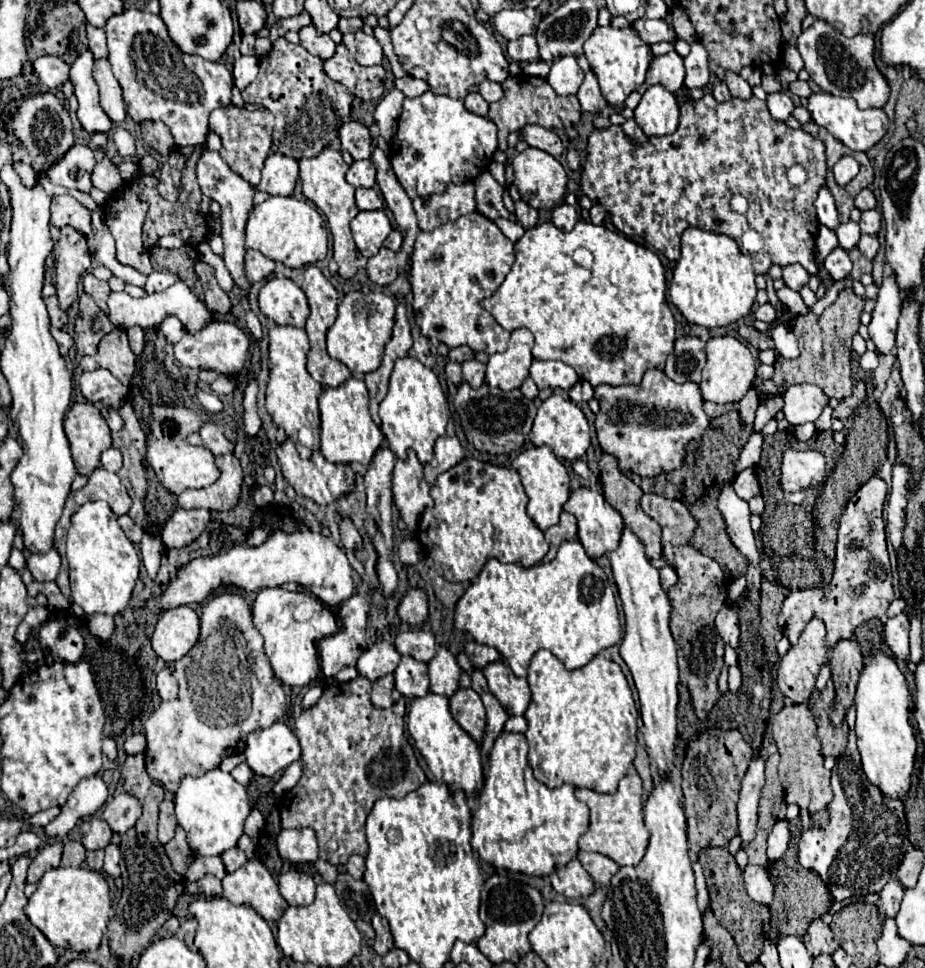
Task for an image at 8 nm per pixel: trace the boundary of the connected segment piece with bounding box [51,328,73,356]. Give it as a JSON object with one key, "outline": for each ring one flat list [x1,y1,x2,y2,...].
{"outline":[[51,328,51,336,53,336,55,342,59,344,59,352,61,352,61,356,67,356,69,348,73,346,73,338,71,338,65,330,59,330,59,328]]}

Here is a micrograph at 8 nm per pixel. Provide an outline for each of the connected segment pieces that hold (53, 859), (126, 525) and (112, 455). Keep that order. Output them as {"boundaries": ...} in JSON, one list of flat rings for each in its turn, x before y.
{"boundaries":[[[53,842,49,846,45,846,31,862,29,866,29,874,27,874,27,882,39,882,39,878,51,870,51,868,57,868,59,866,59,860,61,860,61,842]],[[127,514,119,516,119,524,121,524,123,532,127,534,127,538,129,538,131,542,139,542,139,540,141,540,141,536,143,536,143,528,137,526,137,524,127,516]],[[109,448,101,454,101,464,105,470,109,472,119,472,119,468,123,466,123,458,121,452,117,452,117,448]]]}

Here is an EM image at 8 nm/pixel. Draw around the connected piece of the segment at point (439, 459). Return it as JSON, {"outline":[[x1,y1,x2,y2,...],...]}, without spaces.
{"outline":[[443,436,435,444,435,456,429,464,425,464,425,480,433,486,437,476,443,474,445,470,453,468,463,460,463,448,457,440,457,436]]}

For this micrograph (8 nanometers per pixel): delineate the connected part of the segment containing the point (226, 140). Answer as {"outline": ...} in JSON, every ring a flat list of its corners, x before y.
{"outline":[[237,106,217,108,211,112,209,130,221,138,221,158,229,164,229,168,243,176,253,188,261,180,263,162,271,150,271,132,273,132,273,114,269,110,241,110]]}

